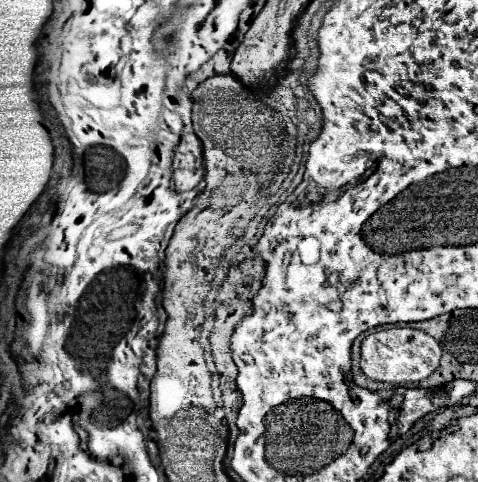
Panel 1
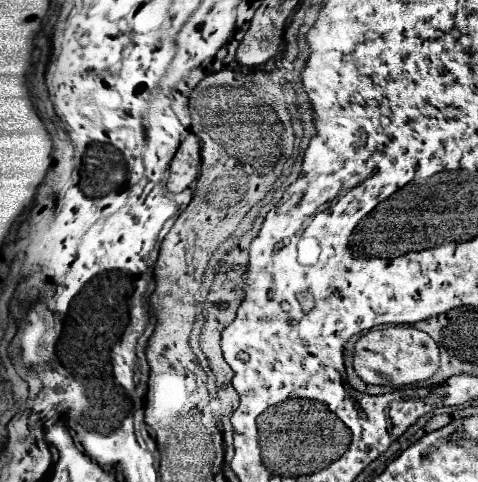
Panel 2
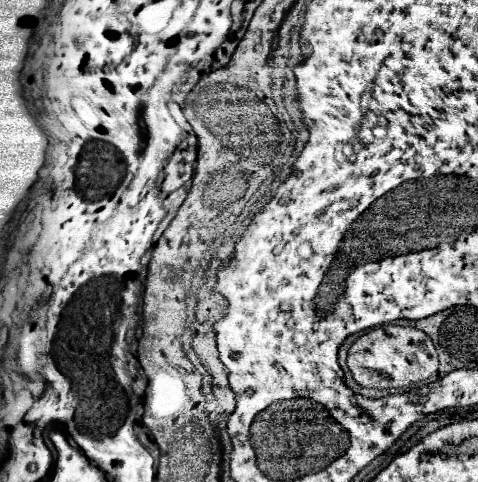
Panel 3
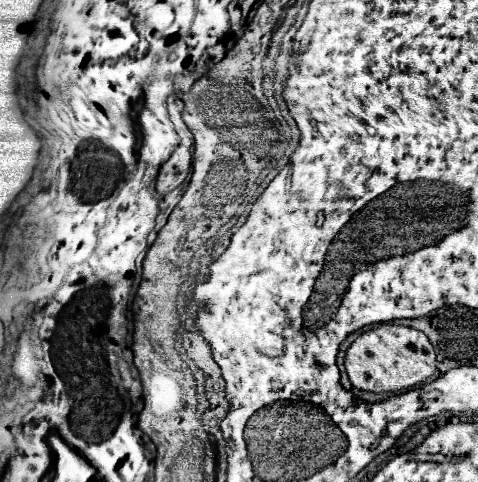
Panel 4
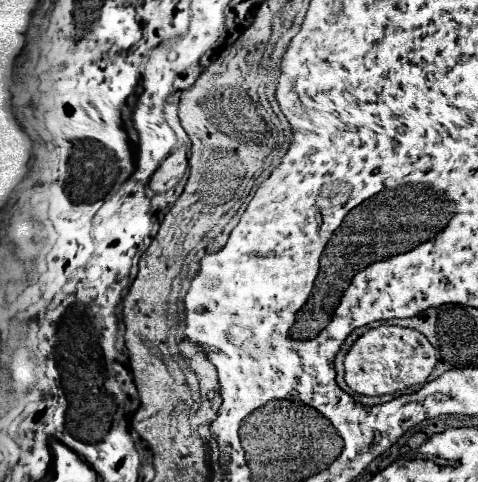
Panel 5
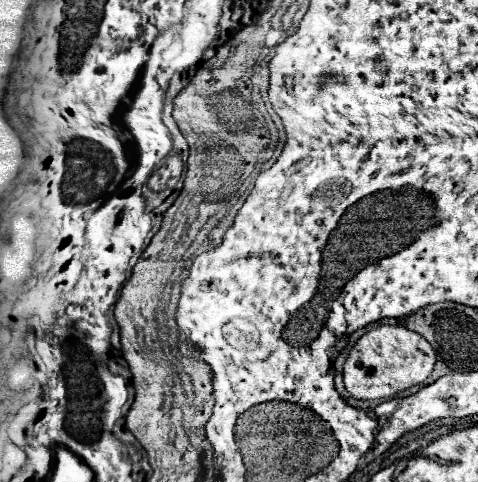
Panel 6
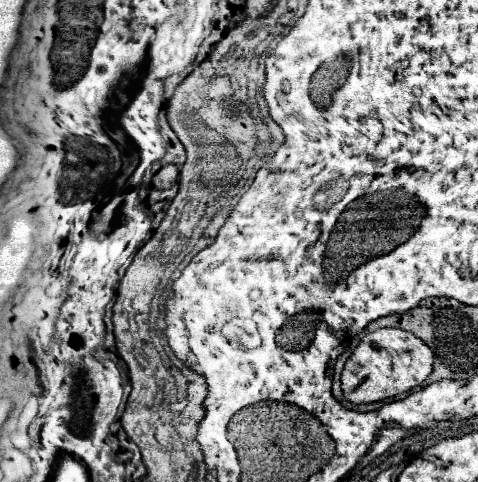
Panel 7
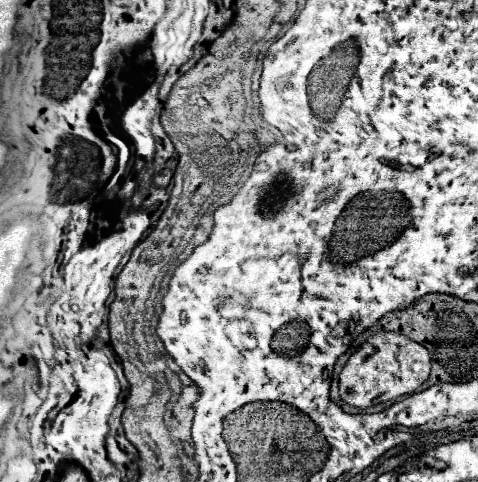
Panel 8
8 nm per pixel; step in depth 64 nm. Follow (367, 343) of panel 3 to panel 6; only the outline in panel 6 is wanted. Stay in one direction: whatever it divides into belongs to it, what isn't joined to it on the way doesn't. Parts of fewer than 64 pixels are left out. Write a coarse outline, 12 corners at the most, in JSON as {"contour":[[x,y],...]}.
{"contour":[[402,326],[366,332],[344,364],[352,398],[422,384],[436,352]]}

